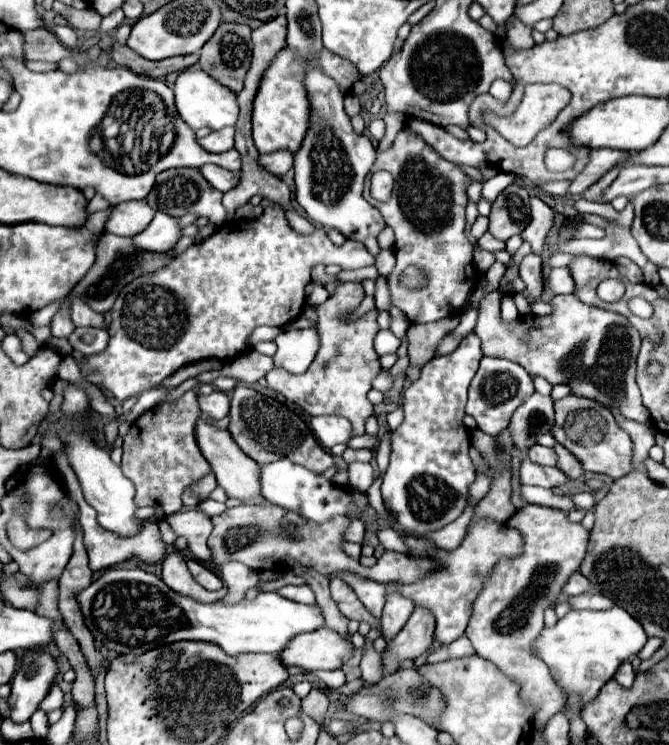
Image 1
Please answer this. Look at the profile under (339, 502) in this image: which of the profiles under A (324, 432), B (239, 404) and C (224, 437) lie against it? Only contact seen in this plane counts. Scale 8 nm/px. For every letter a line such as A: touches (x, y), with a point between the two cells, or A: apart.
A: apart
B: touches (292, 462)
C: touches (259, 483)

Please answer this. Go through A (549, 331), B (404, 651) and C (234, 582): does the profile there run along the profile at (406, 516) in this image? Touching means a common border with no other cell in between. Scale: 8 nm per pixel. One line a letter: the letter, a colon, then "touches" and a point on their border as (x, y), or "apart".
A: touches (480, 342)
B: apart
C: apart

